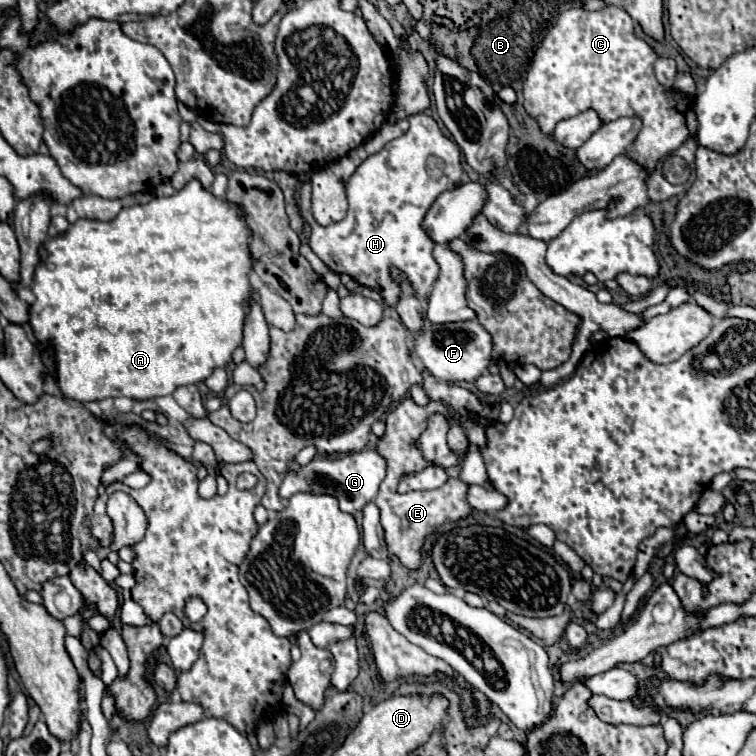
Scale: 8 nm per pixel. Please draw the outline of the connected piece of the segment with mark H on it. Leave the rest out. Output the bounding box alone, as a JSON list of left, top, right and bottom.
[300,114,462,306]

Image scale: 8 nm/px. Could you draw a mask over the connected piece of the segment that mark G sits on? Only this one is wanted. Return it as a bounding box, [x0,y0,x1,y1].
[280,450,386,514]

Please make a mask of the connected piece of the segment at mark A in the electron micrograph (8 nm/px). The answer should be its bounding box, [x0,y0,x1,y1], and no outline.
[30,180,252,400]

